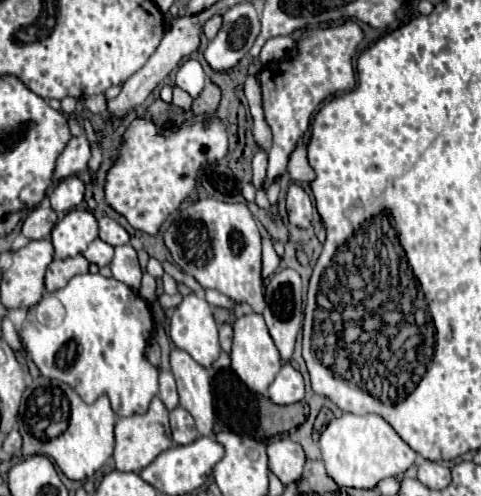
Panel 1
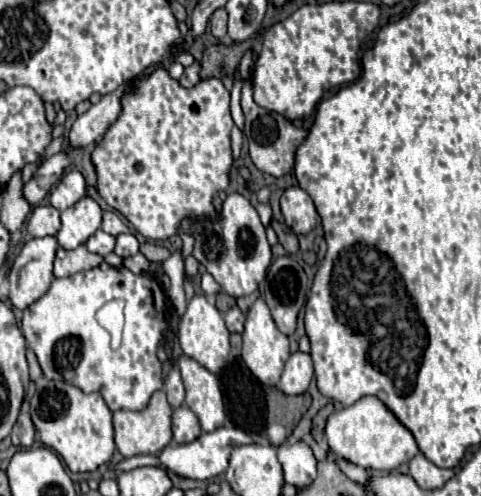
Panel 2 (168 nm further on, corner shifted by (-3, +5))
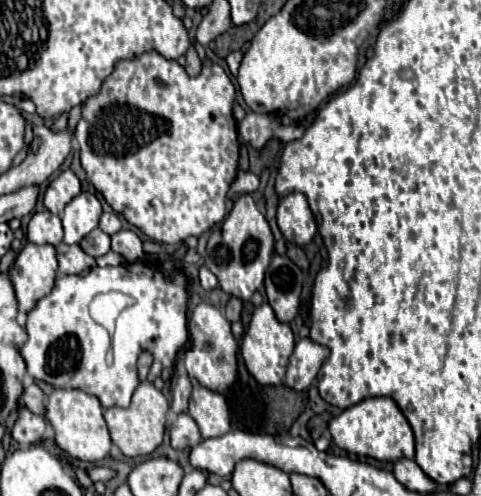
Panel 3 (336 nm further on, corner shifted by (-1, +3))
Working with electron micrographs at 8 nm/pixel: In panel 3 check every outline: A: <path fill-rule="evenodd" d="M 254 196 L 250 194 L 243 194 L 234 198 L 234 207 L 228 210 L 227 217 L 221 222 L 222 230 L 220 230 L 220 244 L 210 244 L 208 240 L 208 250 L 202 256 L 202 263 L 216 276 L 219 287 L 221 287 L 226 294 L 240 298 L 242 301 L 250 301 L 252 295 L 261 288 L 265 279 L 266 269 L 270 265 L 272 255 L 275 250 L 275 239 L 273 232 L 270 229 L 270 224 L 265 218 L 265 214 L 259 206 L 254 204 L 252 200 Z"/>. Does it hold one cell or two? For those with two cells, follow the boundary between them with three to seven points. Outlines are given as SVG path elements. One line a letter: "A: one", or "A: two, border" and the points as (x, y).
A: one

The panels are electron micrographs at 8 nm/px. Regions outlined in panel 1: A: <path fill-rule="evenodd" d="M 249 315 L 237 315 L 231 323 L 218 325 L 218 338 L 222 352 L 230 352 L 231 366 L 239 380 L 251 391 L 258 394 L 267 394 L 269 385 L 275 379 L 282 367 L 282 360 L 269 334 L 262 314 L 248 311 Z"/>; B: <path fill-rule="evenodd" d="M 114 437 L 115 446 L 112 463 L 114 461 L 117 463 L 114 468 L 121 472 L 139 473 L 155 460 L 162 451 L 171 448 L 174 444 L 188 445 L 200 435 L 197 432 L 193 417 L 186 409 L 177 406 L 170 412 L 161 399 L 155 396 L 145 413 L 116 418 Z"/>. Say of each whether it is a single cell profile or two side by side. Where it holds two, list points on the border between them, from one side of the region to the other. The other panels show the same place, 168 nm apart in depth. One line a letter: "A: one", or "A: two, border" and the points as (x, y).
A: two, border (232, 324), (233, 335), (230, 352)
B: two, border (169, 411), (169, 427), (174, 443)

